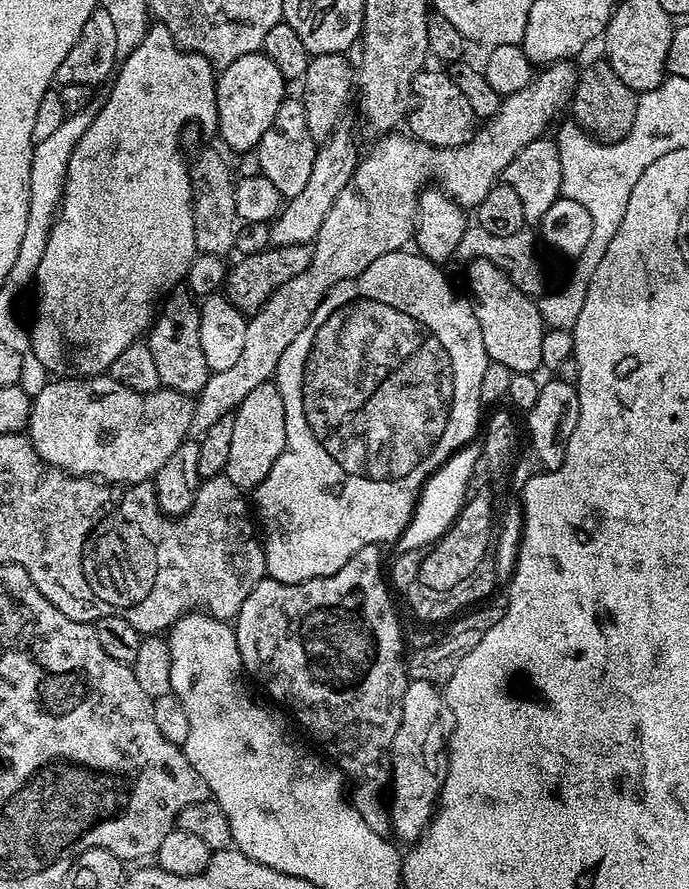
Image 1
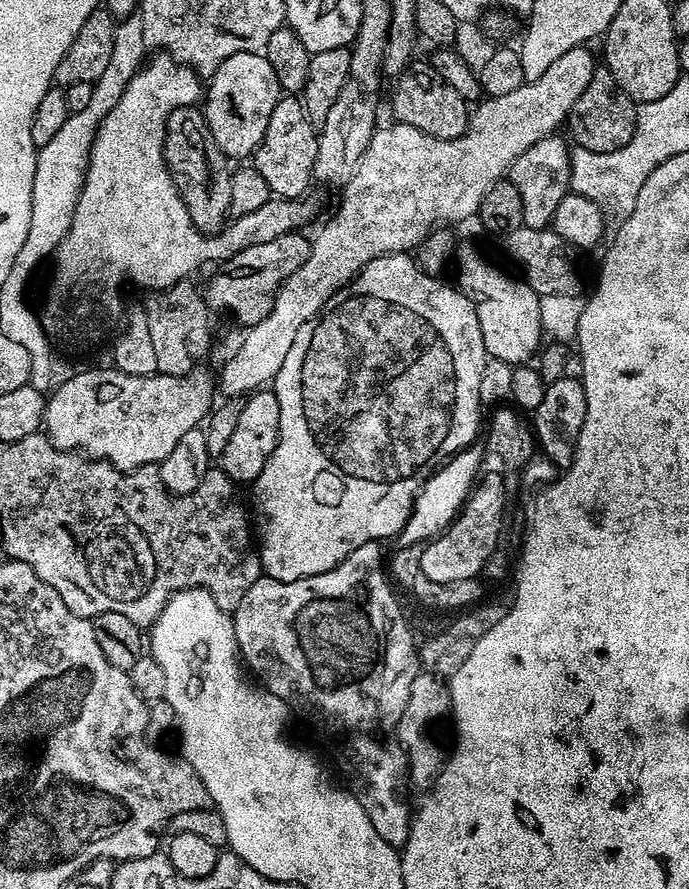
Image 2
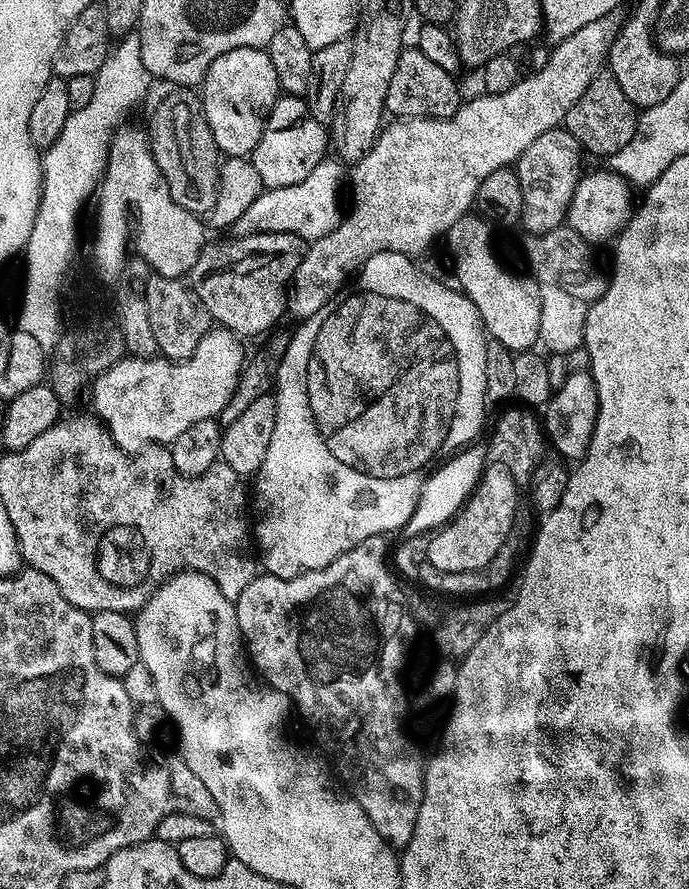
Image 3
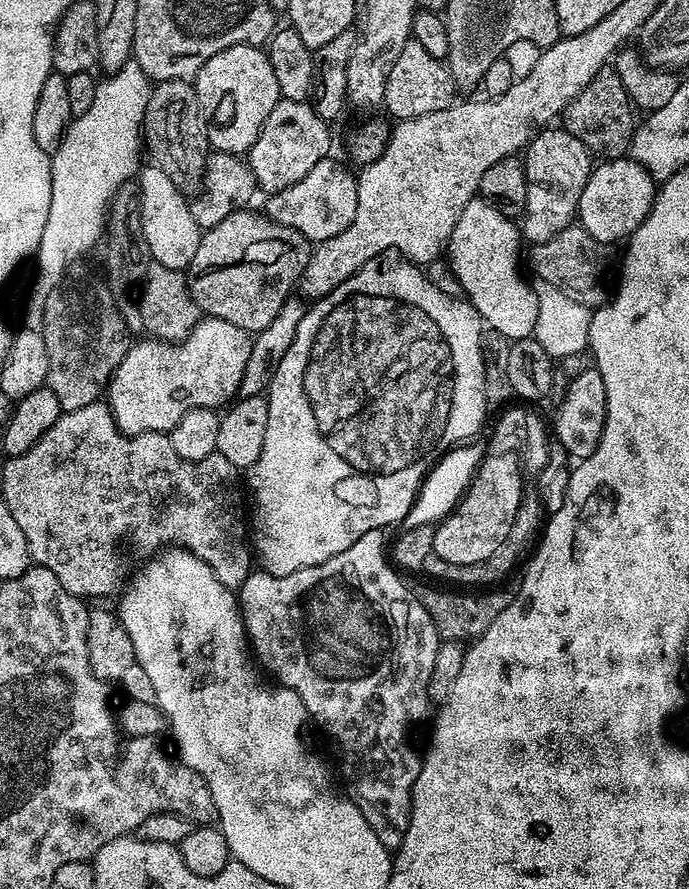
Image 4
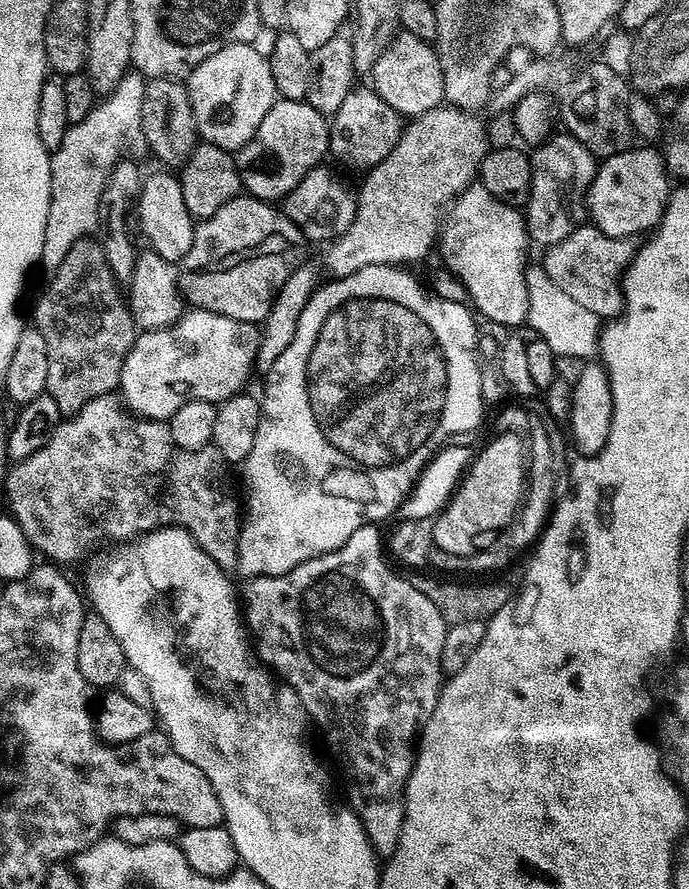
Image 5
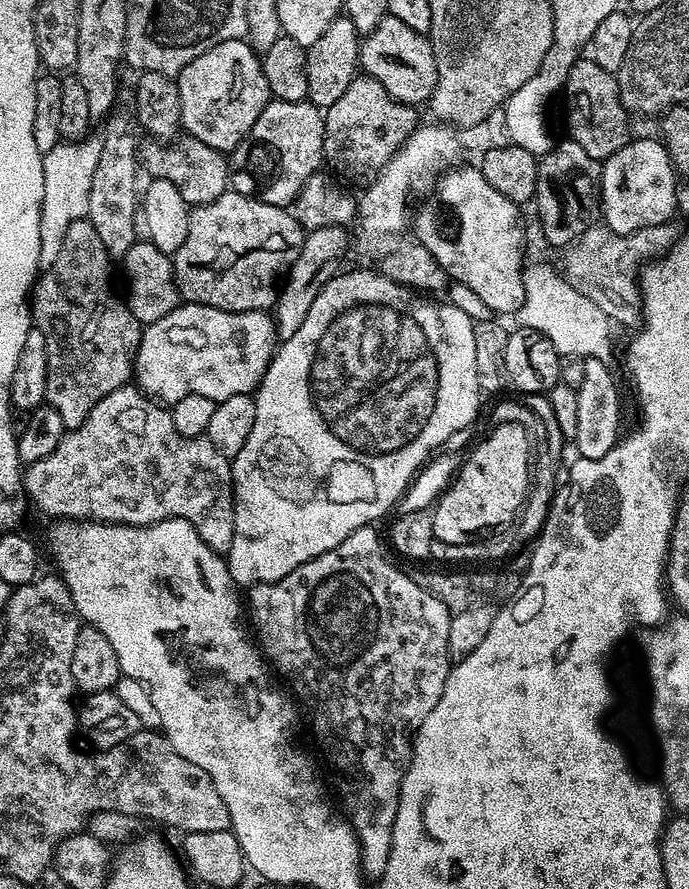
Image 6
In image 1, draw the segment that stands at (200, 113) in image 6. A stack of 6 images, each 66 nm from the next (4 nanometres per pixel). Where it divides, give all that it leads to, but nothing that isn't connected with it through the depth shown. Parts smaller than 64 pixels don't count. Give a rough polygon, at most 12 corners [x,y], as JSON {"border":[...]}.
{"border":[[263,51],[216,77],[224,144],[251,153],[286,99]]}

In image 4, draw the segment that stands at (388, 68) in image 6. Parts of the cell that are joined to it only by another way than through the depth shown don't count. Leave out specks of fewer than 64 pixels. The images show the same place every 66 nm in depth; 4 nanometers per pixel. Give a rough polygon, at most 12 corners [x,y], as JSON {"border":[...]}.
{"border":[[411,38],[386,78],[397,121],[446,110],[458,89],[444,60]]}

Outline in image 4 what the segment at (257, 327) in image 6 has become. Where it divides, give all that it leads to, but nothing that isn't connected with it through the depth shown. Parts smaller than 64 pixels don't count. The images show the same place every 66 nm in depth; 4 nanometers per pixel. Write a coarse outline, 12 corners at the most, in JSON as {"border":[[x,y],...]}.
{"border":[[213,316],[129,347],[120,431],[168,434],[239,393],[250,333]]}

